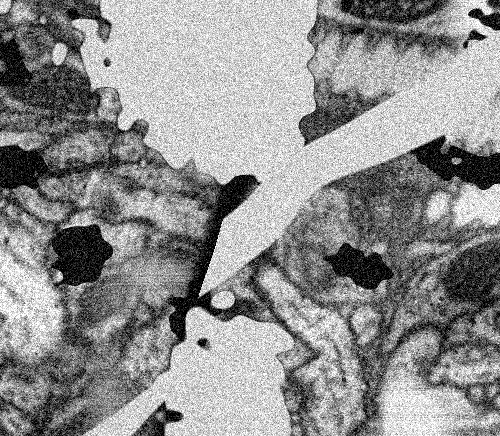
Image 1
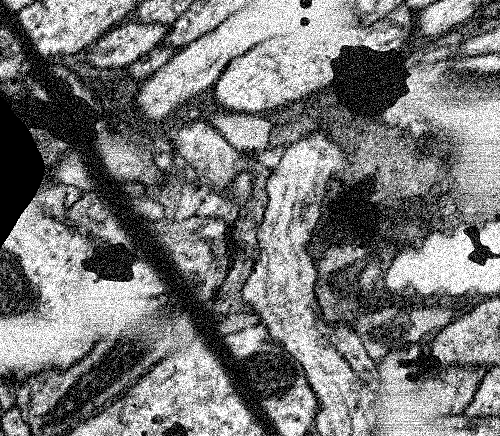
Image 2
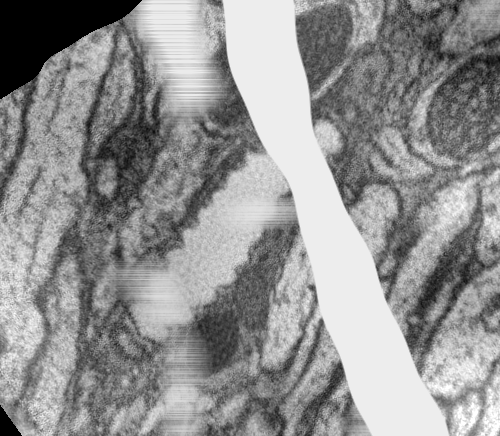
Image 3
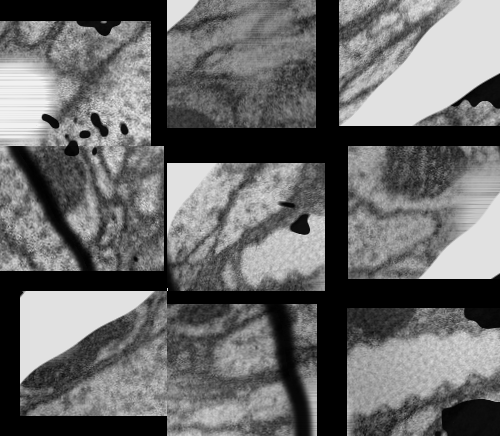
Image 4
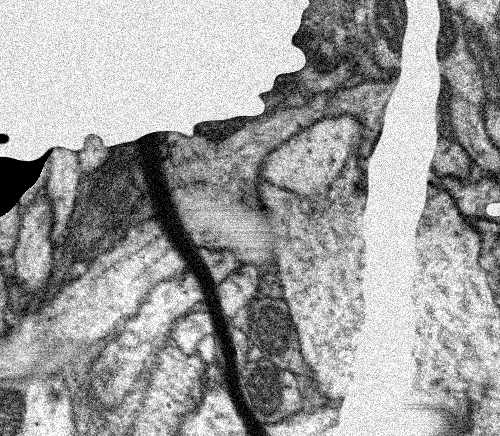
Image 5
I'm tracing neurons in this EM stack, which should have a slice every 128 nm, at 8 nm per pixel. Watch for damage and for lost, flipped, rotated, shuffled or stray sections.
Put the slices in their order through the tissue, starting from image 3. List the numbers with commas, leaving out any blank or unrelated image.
3, 4, 2, 1, 5

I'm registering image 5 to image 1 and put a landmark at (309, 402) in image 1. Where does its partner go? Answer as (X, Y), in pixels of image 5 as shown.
(495, 222)

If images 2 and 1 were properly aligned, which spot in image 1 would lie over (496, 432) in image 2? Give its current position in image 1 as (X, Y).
(479, 366)

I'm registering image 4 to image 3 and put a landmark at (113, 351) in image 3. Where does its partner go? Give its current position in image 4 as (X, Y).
(477, 356)

